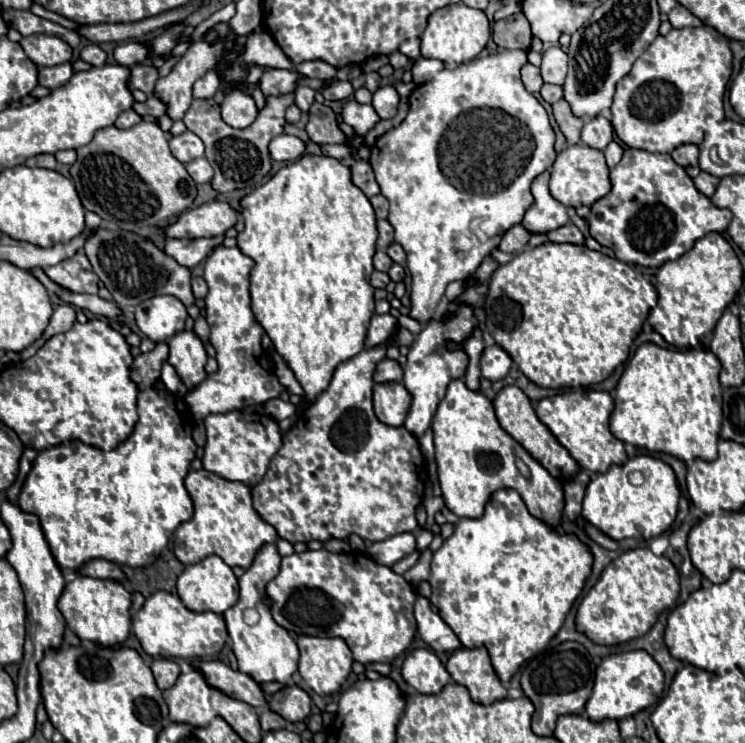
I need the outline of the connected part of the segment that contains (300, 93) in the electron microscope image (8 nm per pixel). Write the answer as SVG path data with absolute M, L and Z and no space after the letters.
M300 87L300 89L296 89L296 99L294 99L294 103L296 103L296 107L298 107L302 113L308 113L312 101L314 101L314 89L310 89L310 87Z

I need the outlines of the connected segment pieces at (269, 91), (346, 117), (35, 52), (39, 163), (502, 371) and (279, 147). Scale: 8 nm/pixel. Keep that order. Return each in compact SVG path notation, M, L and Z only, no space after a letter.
M268 69L260 77L260 89L264 95L284 95L294 91L294 83L300 75L286 69Z
M348 99L344 101L344 107L342 107L342 121L348 123L358 135L366 135L370 129L374 129L380 117L372 109L372 105L362 105L354 99Z
M36 33L36 35L22 37L20 45L28 55L28 59L38 67L54 67L60 63L68 63L72 59L70 45L60 37Z
M36 155L36 157L30 157L26 161L28 167L44 167L44 169L56 169L56 159L54 155Z
M490 345L484 349L482 357L480 357L480 369L482 369L482 377L488 381L500 381L508 375L512 365L510 355L498 347L498 345Z
M286 133L274 137L270 143L270 155L274 161L296 161L304 155L304 149L306 145L302 139Z

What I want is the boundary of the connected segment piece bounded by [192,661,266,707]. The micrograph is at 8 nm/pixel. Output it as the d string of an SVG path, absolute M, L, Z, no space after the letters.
M194 661L192 665L194 669L200 669L200 673L204 673L204 679L208 681L208 685L212 685L214 689L220 689L228 697L244 701L252 707L266 705L260 685L250 675L240 673L224 665L222 661Z

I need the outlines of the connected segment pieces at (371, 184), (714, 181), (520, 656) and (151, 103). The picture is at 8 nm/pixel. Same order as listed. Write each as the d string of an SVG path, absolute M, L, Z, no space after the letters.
M356 159L352 165L350 165L350 171L352 171L352 183L366 195L366 197L372 197L372 195L378 195L380 193L380 187L374 179L374 171L370 167L368 161L362 161L362 159Z
M700 173L696 179L694 179L694 185L696 185L696 189L700 191L700 193L704 193L706 197L712 197L712 193L716 191L716 185L718 185L718 177L714 177L714 175L710 175L710 173Z
M502 489L502 491L498 491L498 493L492 495L490 503L486 505L484 517L480 517L480 519L460 519L460 521L456 523L456 529L454 529L452 537L448 537L448 539L444 541L444 545L434 553L434 557L432 557L432 573L430 573L430 585L432 585L432 599L430 599L430 601L438 607L440 617L450 625L450 629L458 635L458 639L462 641L464 647L468 647L468 649L486 647L486 649L488 649L498 679L500 679L502 683L508 683L508 681L512 679L512 675L518 671L518 667L520 667L526 659L530 659L530 657L534 657L536 653L540 653L540 651L550 643L550 639L558 633L558 629L562 627L562 623L564 623L564 619L566 619L566 613L570 611L574 599L580 595L580 591L582 591L582 587L584 587L586 577L590 575L592 561L594 561L594 559L592 559L590 551L588 551L574 535L558 533L558 531L554 531L552 527L548 527L546 523L538 521L536 517L532 517L532 515L528 513L528 509L526 509L522 497L520 497L514 489Z
M148 97L146 103L134 103L134 109L140 113L140 115L152 115L152 117L162 117L166 115L166 105L164 101L160 101L158 97Z

